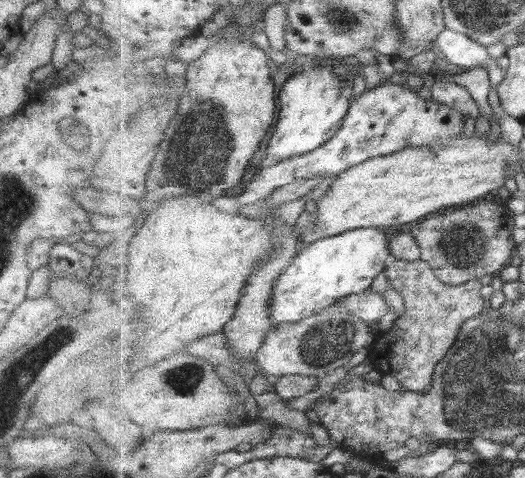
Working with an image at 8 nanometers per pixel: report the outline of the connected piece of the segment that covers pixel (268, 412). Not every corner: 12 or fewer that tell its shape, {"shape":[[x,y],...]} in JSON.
{"shape":[[277,382],[257,396],[261,419],[311,433],[306,411],[289,408]]}

